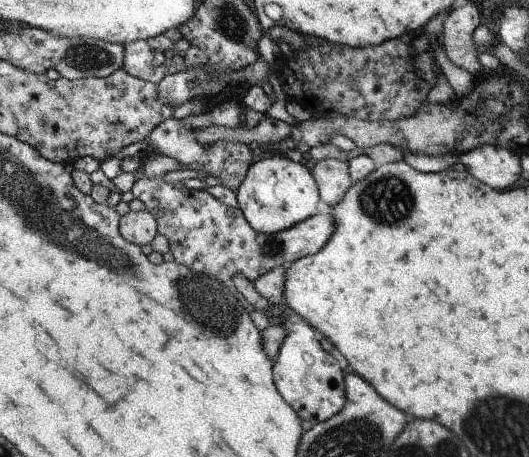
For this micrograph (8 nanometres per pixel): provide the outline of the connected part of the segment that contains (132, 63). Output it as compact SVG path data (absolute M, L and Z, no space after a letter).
M134 41L125 44L124 70L132 76L158 84L168 71L168 62L159 60L158 68L150 64L152 60L152 48L148 41Z

